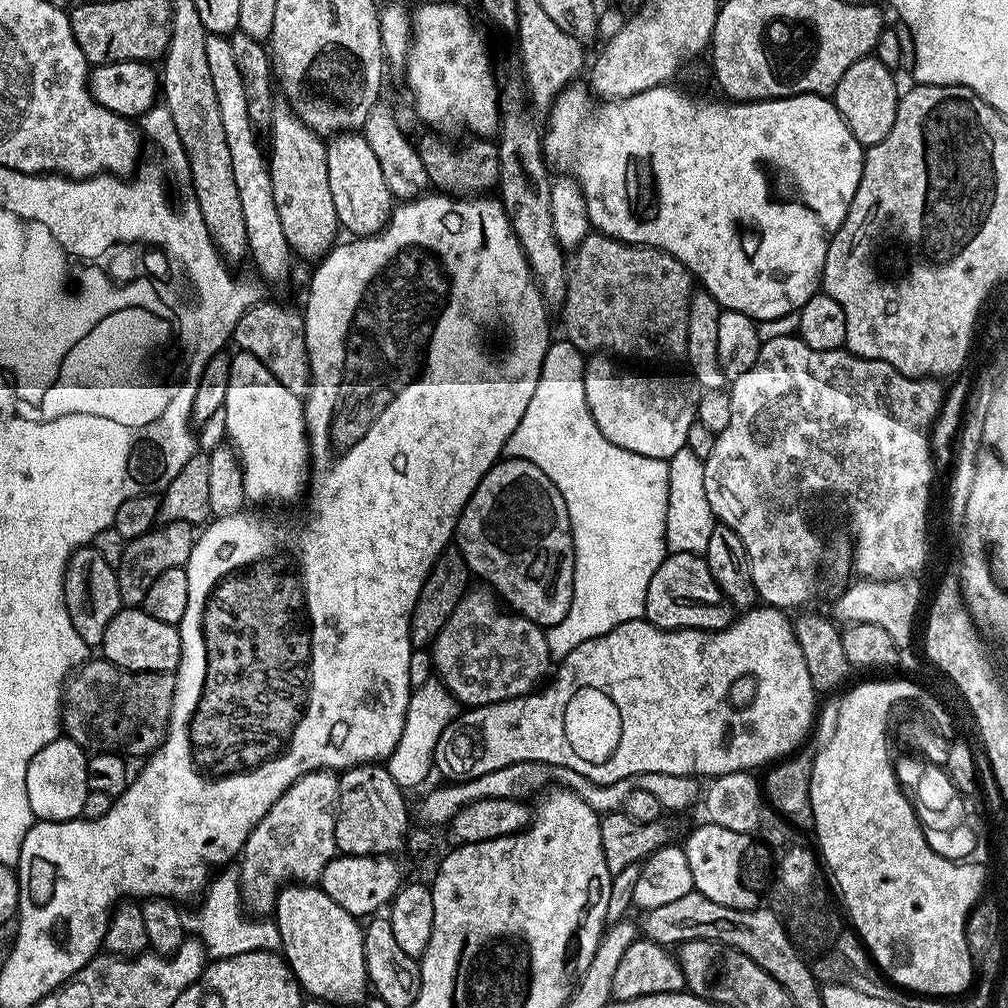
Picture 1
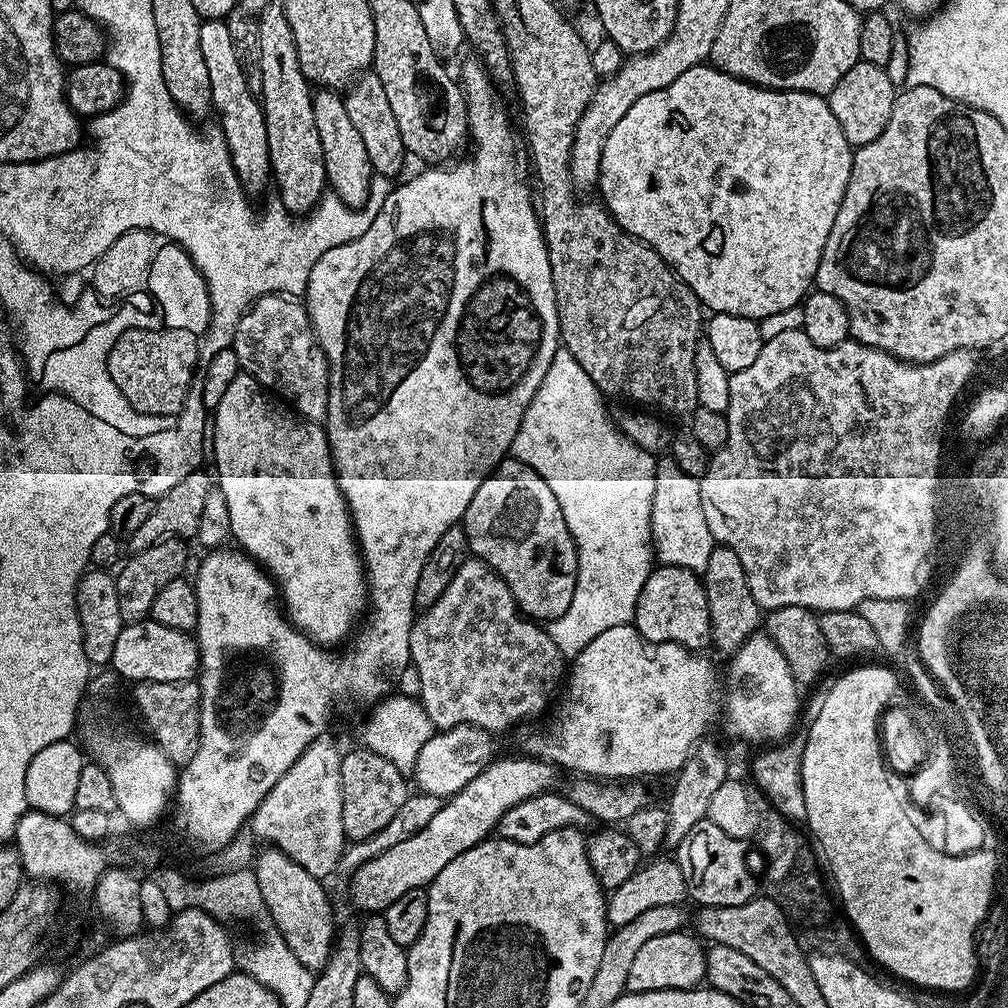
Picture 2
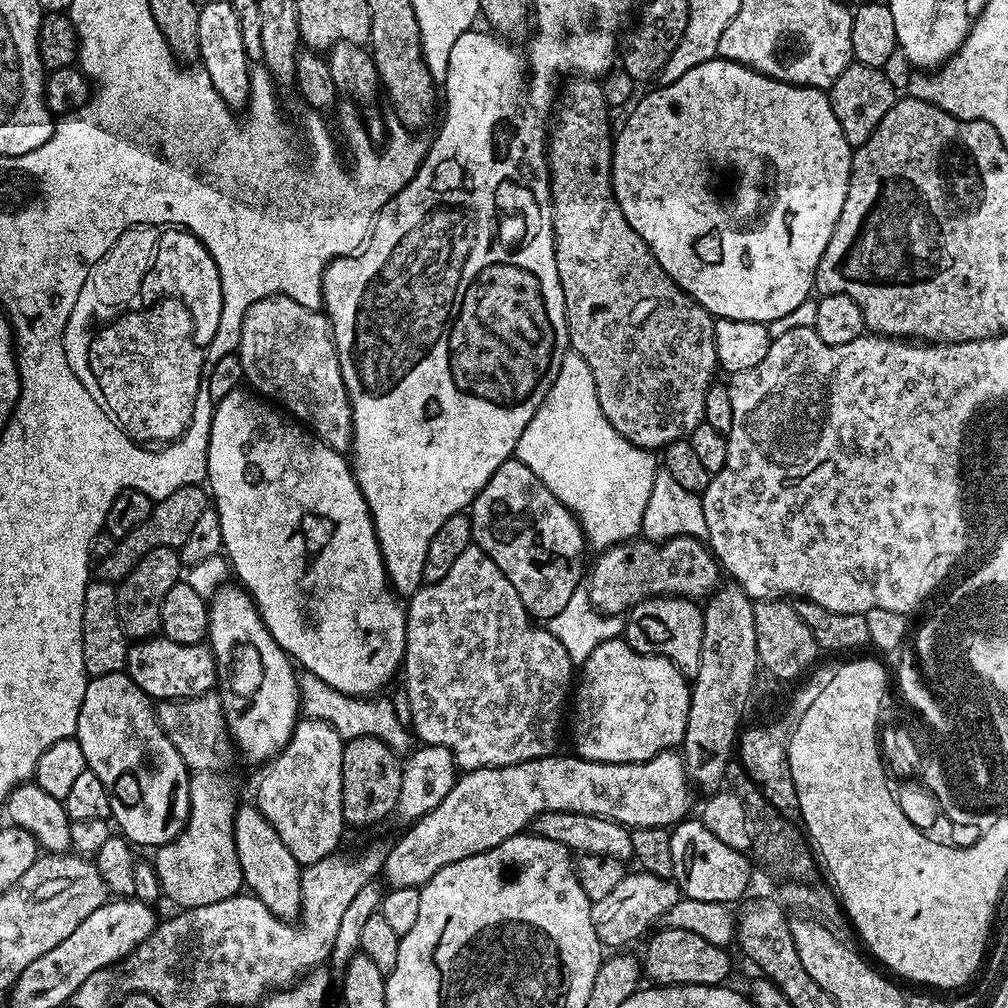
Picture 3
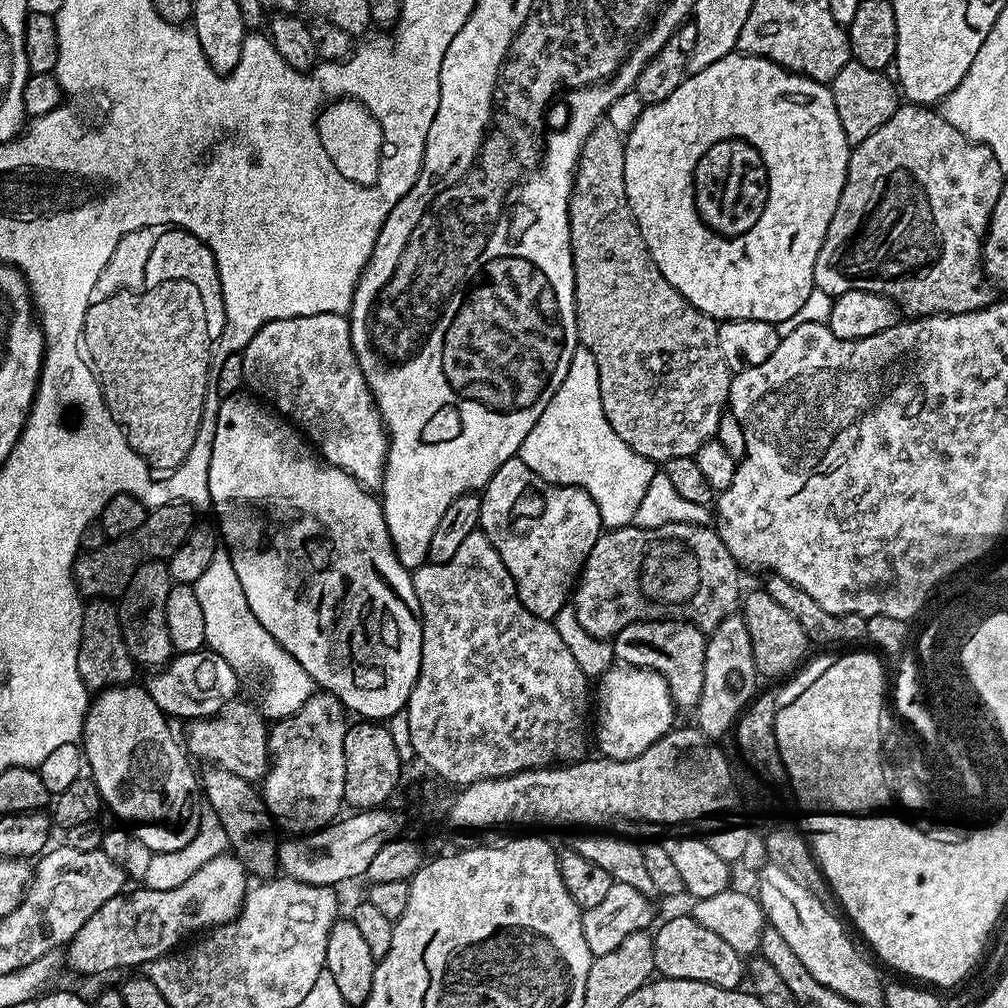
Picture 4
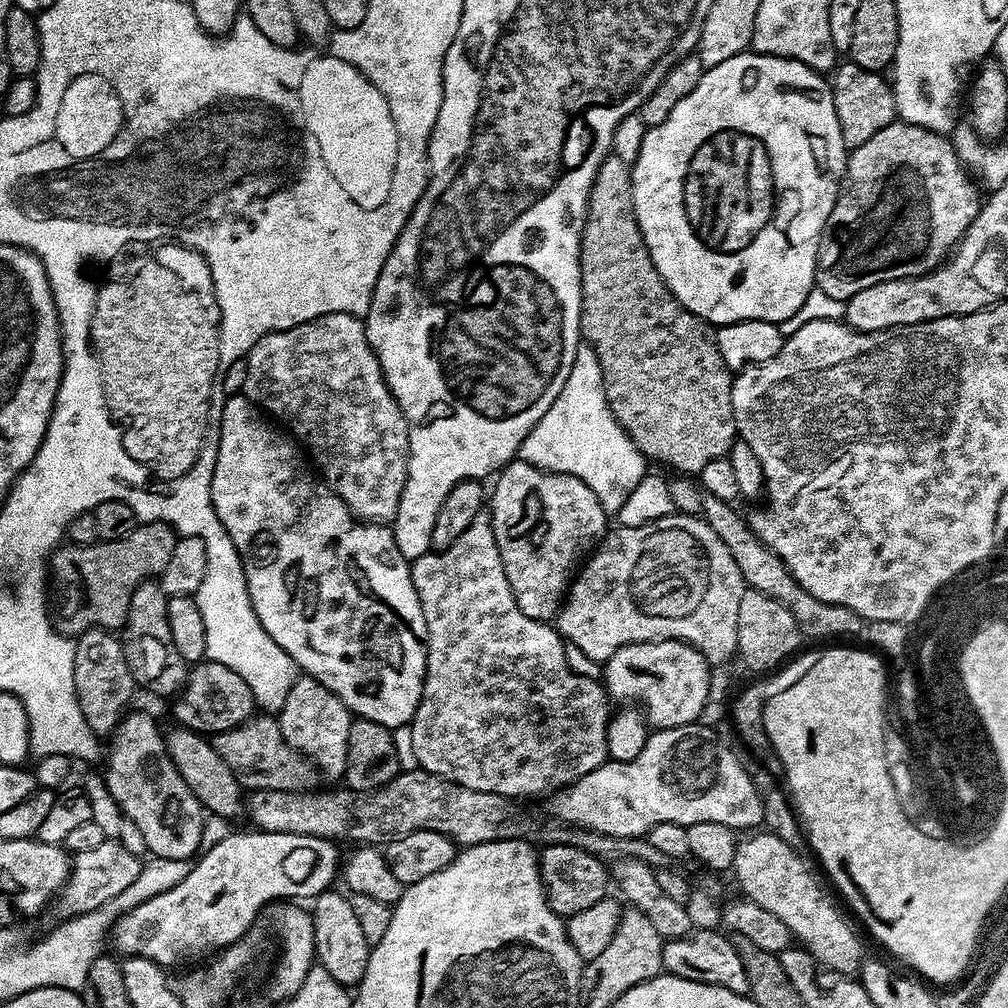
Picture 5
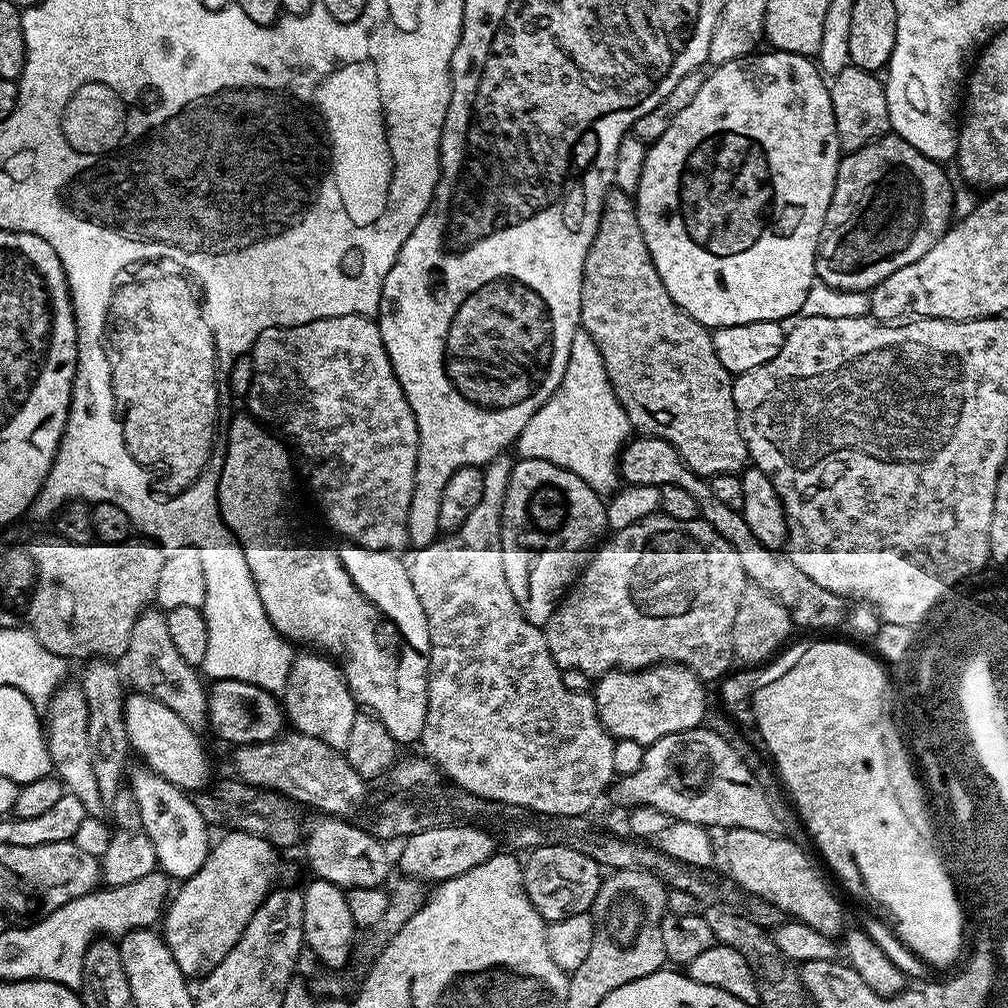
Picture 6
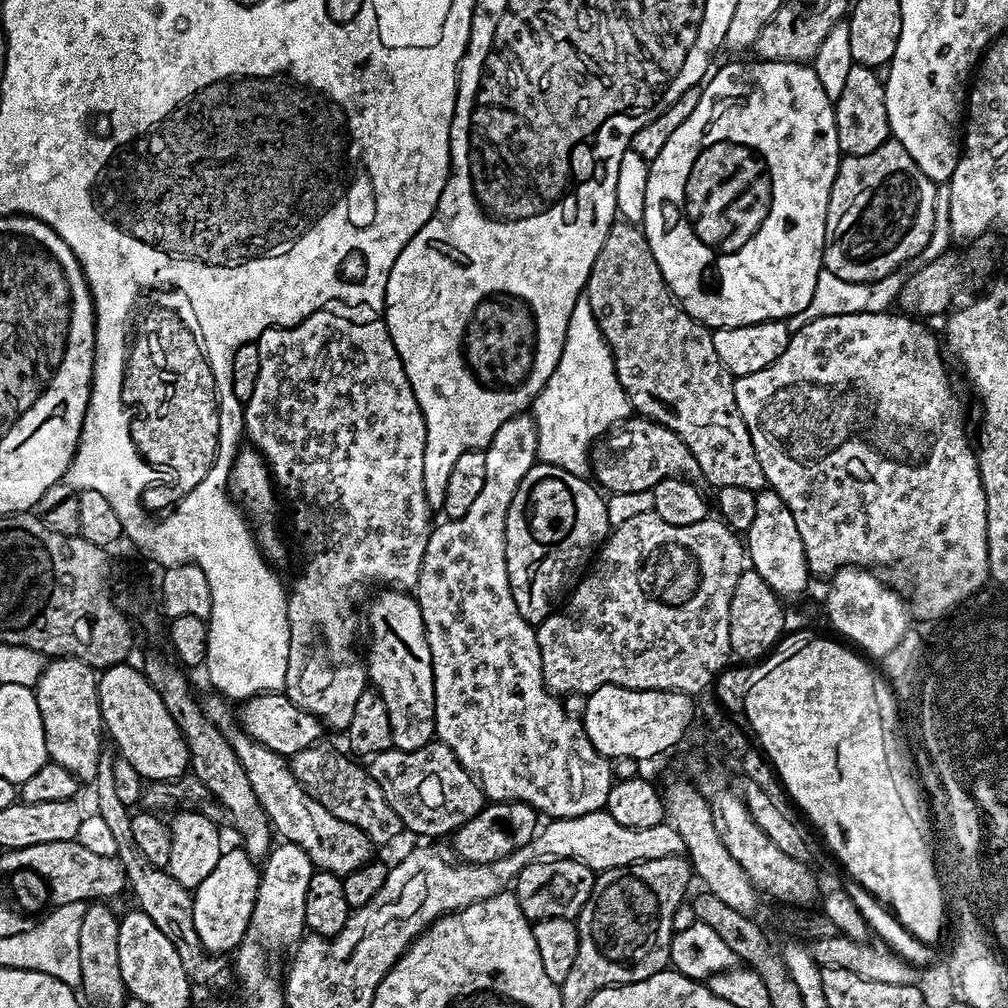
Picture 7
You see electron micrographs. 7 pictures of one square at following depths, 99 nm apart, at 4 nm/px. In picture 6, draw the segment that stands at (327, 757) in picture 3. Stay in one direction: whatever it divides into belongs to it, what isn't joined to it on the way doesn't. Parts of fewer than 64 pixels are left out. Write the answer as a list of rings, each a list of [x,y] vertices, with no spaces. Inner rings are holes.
[[[304,650],[295,657],[282,693],[282,707],[287,723],[296,732],[326,742],[326,746],[342,750],[350,738],[350,729],[358,711],[356,699],[339,667],[327,655],[316,650]]]

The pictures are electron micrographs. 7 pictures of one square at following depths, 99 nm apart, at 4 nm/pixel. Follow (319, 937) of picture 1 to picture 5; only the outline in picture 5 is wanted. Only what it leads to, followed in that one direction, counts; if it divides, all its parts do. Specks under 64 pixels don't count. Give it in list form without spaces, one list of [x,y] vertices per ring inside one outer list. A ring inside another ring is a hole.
[[[183,726],[173,727],[173,732],[170,731],[166,736],[166,743],[168,745],[168,757],[174,762],[174,766],[178,770],[178,774],[184,780],[184,785],[190,789],[196,796],[196,801],[199,802],[211,815],[222,816],[225,820],[235,821],[236,815],[243,813],[246,808],[245,793],[240,793],[240,784],[242,784],[241,777],[233,772],[230,766],[226,766],[226,762],[218,754],[215,743],[211,739],[205,738],[203,735],[191,732],[189,728]]]

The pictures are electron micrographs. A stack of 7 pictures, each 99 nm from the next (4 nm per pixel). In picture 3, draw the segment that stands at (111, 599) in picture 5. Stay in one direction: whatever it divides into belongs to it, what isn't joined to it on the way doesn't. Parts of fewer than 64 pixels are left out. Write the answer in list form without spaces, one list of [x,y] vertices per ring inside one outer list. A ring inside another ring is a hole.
[[[199,484],[182,486],[178,490],[174,490],[174,494],[155,501],[152,506],[152,516],[146,518],[146,522],[142,522],[134,530],[130,530],[130,534],[126,534],[121,540],[118,540],[114,550],[110,550],[110,554],[106,554],[106,558],[99,561],[99,579],[109,582],[124,580],[126,574],[130,570],[134,570],[134,566],[138,566],[138,562],[142,558],[146,558],[146,554],[150,554],[150,550],[155,548],[179,550],[182,542],[186,542],[186,537],[191,533],[192,527],[198,523],[202,510],[206,510],[209,506],[209,493]]]

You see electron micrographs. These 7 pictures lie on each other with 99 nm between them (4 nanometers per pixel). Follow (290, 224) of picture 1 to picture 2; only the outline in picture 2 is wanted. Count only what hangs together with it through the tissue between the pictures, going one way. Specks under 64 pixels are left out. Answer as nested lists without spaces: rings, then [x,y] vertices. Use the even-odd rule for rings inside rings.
[[[273,2],[255,17],[258,26],[259,47],[262,50],[262,92],[258,97],[266,118],[266,142],[270,146],[270,166],[274,177],[274,188],[280,191],[279,203],[285,213],[307,214],[315,209],[321,196],[325,195],[328,175],[322,154],[322,138],[318,138],[318,122],[314,122],[313,89],[310,81],[302,74],[298,62],[298,50],[294,46],[294,32],[286,18],[283,3]]]

